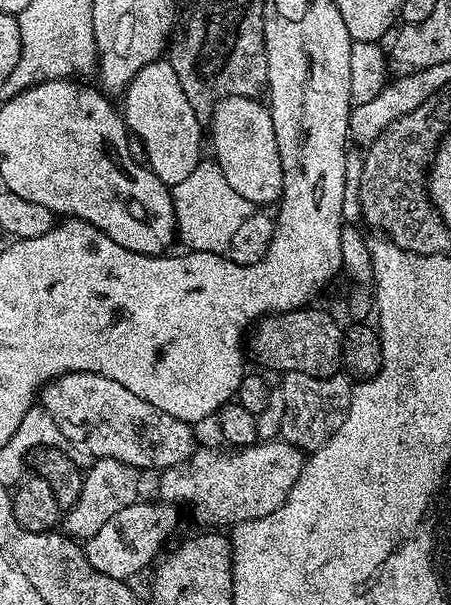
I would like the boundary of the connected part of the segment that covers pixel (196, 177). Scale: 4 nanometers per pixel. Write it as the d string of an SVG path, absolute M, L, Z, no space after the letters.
M211 158L200 159L189 178L174 184L171 188L171 201L175 207L178 243L183 243L182 247L192 252L226 253L233 234L253 211L253 205L241 198L241 194L237 194L229 182L225 182L225 174Z

